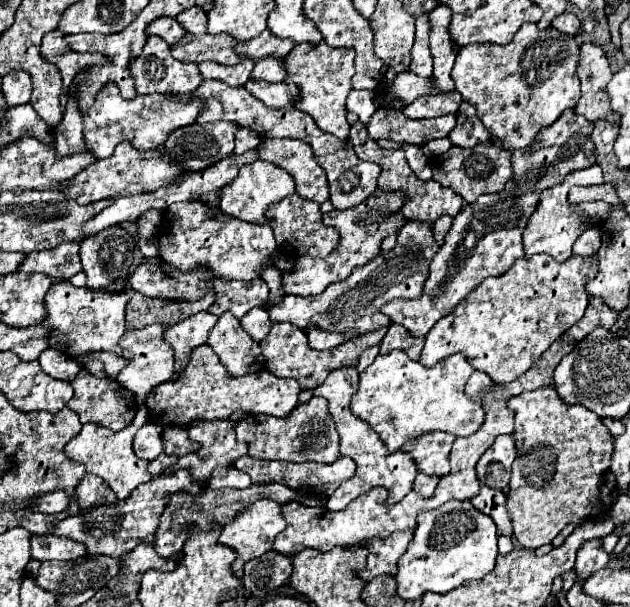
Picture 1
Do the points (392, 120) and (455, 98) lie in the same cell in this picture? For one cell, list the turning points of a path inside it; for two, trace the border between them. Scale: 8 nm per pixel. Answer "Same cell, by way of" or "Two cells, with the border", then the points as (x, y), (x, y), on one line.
Two cells, with the border (406, 114), (406, 116), (409, 119), (432, 119), (442, 117), (443, 115), (456, 115)

